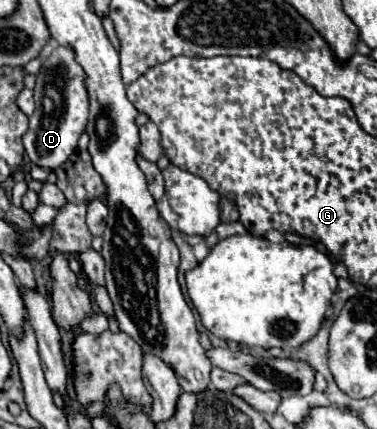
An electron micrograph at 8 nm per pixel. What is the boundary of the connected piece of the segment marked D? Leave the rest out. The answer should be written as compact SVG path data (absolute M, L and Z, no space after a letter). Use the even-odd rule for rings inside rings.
M54 47L54 51L44 61L36 87L34 87L36 111L30 117L30 129L22 137L24 149L30 161L38 167L58 169L78 145L78 139L88 121L88 93L84 89L84 71L76 65L74 53L68 47ZM66 101L68 101L68 117L66 117Z

